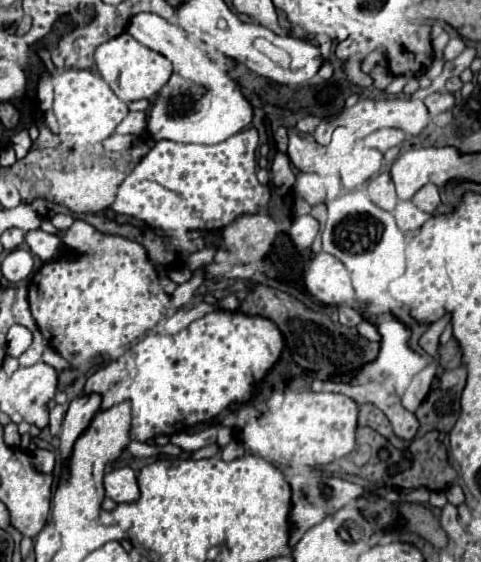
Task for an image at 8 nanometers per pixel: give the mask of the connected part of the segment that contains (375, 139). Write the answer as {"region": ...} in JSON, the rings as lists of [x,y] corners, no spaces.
{"region":[[[382,128],[374,134],[370,134],[364,144],[370,146],[370,148],[378,148],[378,150],[388,150],[392,146],[400,146],[404,142],[406,134],[402,130],[396,130],[396,128]]]}

